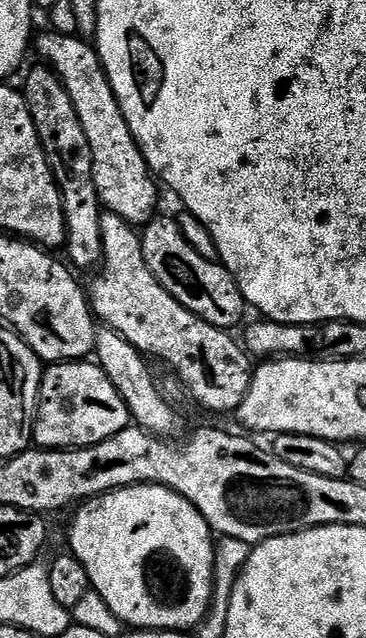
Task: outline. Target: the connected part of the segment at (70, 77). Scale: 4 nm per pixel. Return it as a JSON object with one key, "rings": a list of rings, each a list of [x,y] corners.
{"rings":[[[55,31],[47,32],[35,38],[34,49],[44,56],[41,57],[43,64],[56,72],[62,87],[66,87],[70,95],[70,103],[74,103],[74,111],[78,111],[78,123],[82,123],[86,143],[90,143],[94,187],[101,206],[126,219],[126,223],[137,227],[147,225],[157,212],[161,186],[148,168],[140,144],[126,123],[126,115],[122,115],[122,107],[110,87],[110,79],[96,53],[95,44],[79,35],[71,37]]]}

